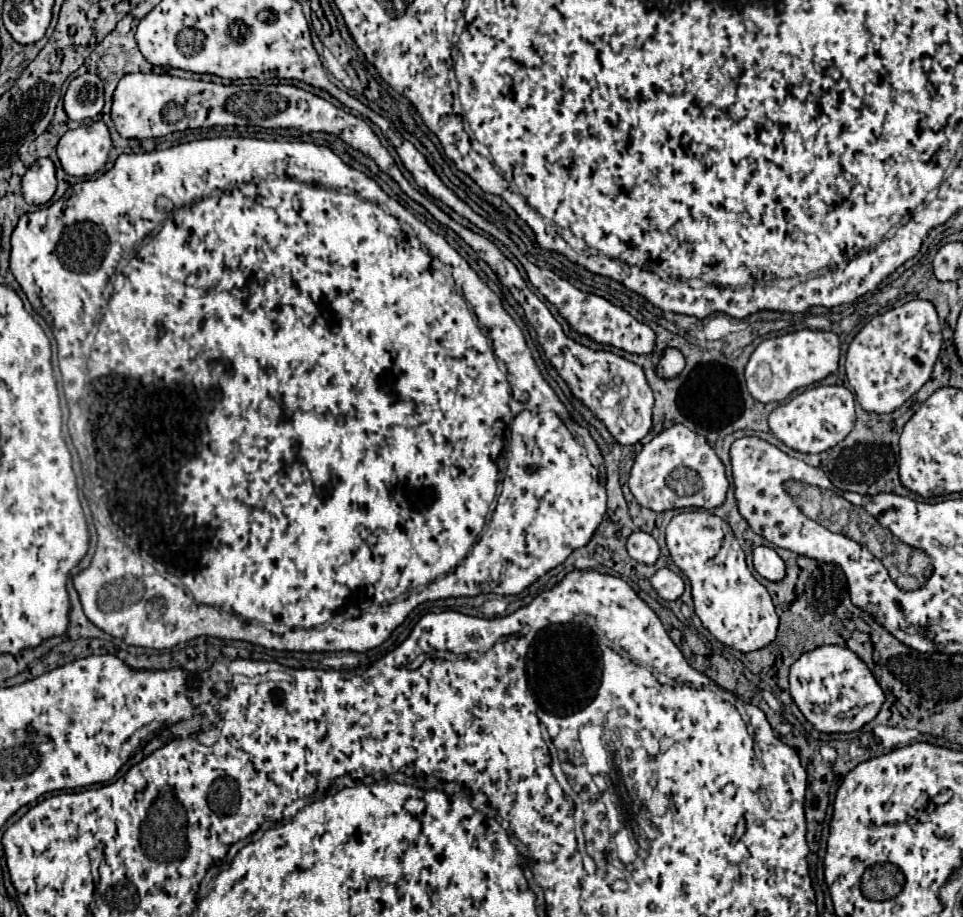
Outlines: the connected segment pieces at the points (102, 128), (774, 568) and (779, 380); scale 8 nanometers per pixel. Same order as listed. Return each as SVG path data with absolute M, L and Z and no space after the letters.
M94 121L66 131L58 143L58 159L68 175L88 177L106 165L110 149L112 139L108 127L104 121Z
M760 545L754 549L754 569L770 581L780 581L786 573L784 561L780 559L780 555L766 545Z
M802 329L782 337L762 341L750 355L746 365L746 385L754 399L762 403L784 401L792 391L804 389L812 383L838 371L840 359L840 339L832 331L812 331Z

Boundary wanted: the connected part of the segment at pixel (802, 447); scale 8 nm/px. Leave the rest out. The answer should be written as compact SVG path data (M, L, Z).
M818 385L806 389L804 393L790 399L790 403L782 403L768 415L768 425L772 433L782 433L782 443L800 453L822 453L830 447L838 445L854 427L854 395L840 385Z

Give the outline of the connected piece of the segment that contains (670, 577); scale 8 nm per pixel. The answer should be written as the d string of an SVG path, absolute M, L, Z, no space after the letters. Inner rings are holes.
M660 569L660 571L656 571L656 573L652 575L650 583L652 583L652 587L658 591L658 595L660 595L662 599L666 599L666 601L676 601L676 599L680 599L682 593L684 593L684 581L682 581L676 573L672 573L670 569Z

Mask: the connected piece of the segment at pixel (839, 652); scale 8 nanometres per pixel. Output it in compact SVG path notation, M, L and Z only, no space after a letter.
M822 645L804 653L790 669L790 693L804 717L824 733L852 733L870 723L886 695L868 665L848 647Z

